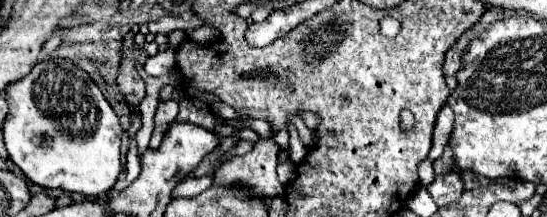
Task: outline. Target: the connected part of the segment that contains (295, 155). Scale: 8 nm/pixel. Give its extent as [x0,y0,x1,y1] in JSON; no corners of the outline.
[288,124,307,165]

